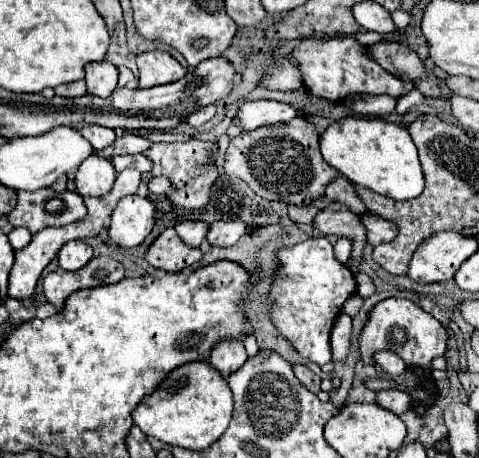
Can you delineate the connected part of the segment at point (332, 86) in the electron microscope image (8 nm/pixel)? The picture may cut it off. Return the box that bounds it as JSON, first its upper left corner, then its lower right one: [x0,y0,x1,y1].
[293,36,415,102]

